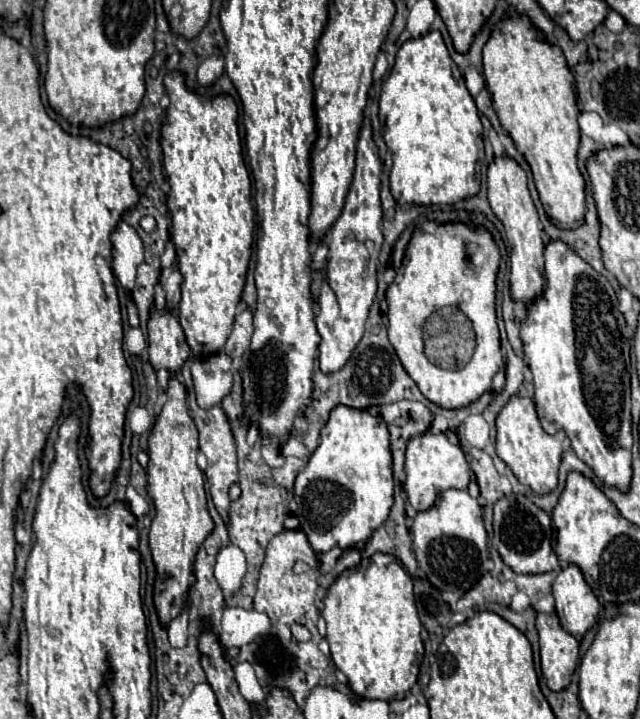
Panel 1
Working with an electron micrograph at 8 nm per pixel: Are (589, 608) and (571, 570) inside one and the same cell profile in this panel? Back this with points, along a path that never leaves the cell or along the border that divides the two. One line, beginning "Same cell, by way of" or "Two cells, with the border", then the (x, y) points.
Same cell, by way of (583, 603), (576, 576)

